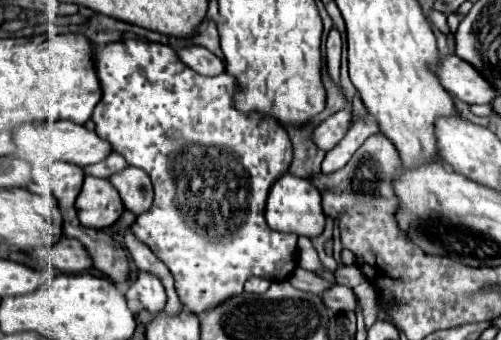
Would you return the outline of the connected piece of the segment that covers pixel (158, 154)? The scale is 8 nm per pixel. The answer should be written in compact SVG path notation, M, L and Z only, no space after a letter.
M124 38L96 46L94 66L102 86L102 100L92 114L96 134L108 140L114 152L122 154L130 166L144 168L150 176L154 202L136 218L132 232L168 266L182 306L202 314L228 296L240 294L244 282L252 276L272 282L288 278L298 262L298 236L276 232L264 220L268 190L292 162L292 144L284 126L264 112L236 110L234 94L238 92L238 82L230 74L196 74L180 62L170 46L158 42Z

